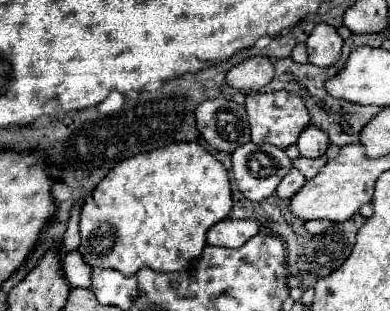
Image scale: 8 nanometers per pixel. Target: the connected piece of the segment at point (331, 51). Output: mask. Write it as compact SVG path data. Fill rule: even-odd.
M317 24L313 28L313 32L311 32L311 36L307 38L305 46L307 46L307 54L309 54L309 62L311 64L329 68L341 56L343 38L339 36L339 32L333 26Z

